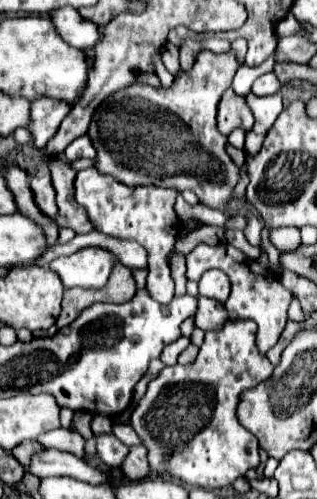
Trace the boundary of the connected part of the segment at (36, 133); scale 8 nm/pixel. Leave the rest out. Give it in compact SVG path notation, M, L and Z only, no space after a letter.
M50 98L32 102L32 108L30 108L32 124L28 126L28 130L32 132L32 138L34 138L32 142L36 148L42 150L48 144L48 140L54 136L60 122L70 112L70 108L72 104L66 104L62 100L50 100Z

